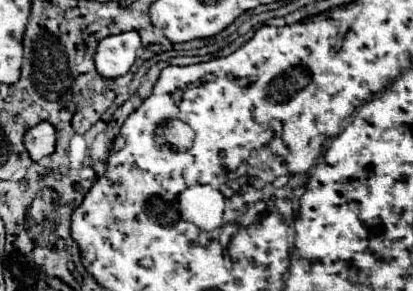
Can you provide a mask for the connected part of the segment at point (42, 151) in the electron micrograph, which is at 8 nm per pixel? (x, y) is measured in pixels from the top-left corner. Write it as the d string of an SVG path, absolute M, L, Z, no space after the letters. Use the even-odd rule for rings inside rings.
M39 122L37 126L33 126L25 132L23 144L25 144L31 160L39 162L43 156L53 154L53 150L55 150L55 128L47 122Z

